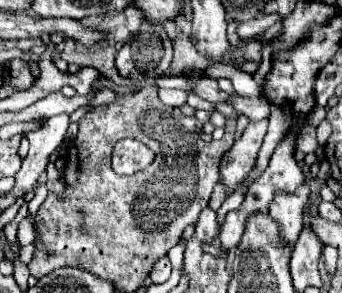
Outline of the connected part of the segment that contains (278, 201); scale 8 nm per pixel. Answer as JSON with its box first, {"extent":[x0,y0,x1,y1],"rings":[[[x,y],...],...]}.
{"extent":[269,184,309,248],"rings":[[[301,184],[293,194],[277,192],[269,206],[269,216],[279,224],[279,236],[285,246],[293,248],[303,228],[303,208],[309,202],[309,186]]]}

